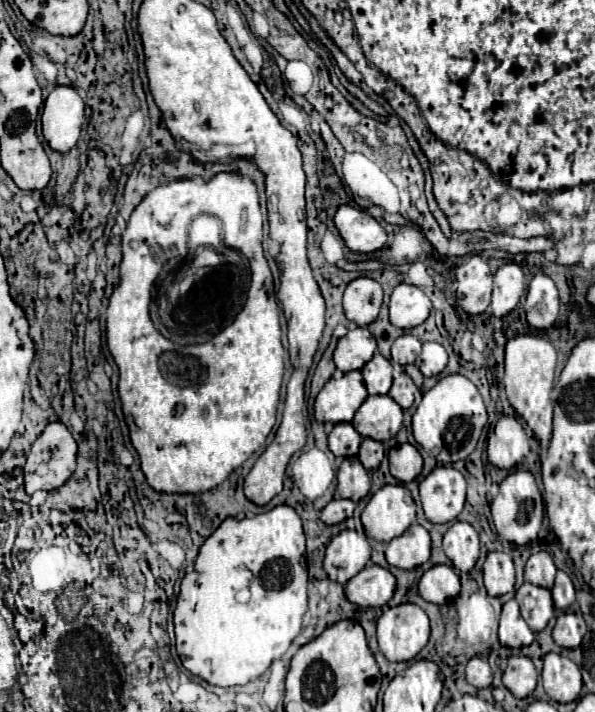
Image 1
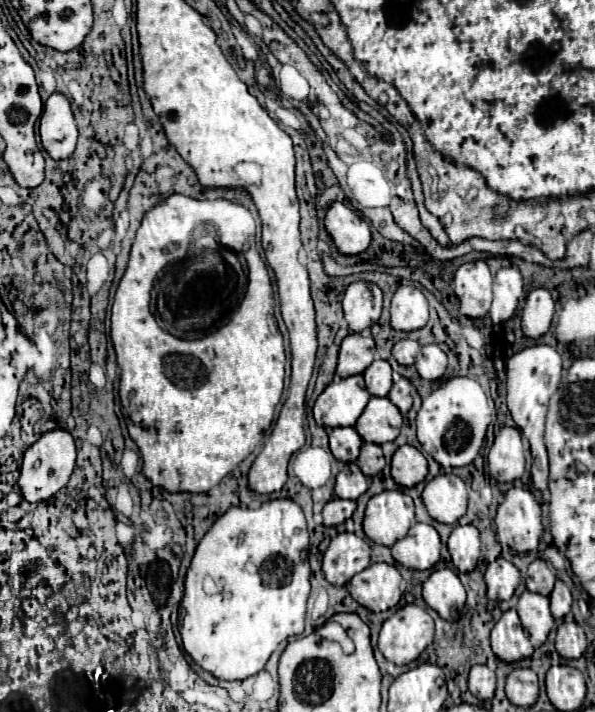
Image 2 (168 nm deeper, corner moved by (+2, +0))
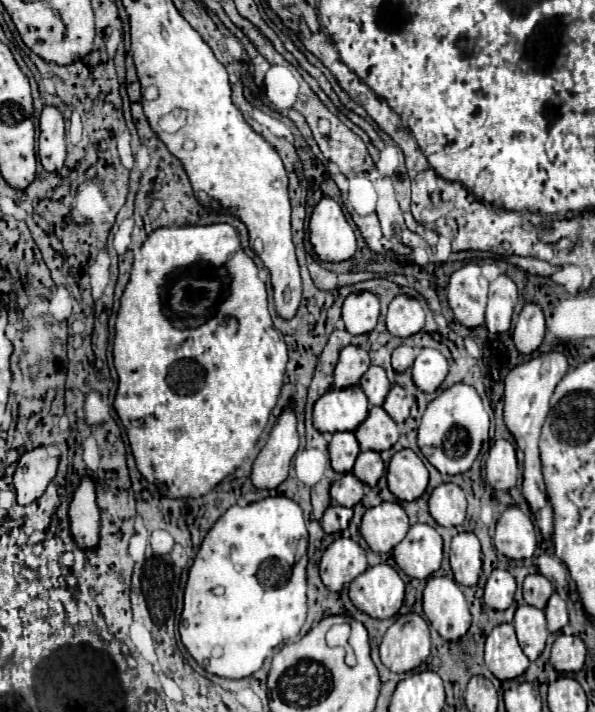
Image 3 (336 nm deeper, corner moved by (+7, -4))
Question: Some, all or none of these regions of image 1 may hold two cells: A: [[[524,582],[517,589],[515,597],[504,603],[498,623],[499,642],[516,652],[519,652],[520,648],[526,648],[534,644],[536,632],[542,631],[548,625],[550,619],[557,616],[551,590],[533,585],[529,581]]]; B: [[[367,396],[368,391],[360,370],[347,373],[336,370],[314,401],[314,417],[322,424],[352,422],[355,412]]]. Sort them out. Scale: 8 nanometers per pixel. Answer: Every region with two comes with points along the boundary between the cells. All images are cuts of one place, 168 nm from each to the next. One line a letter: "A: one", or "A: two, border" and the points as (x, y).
A: two, border (514, 597), (522, 618), (535, 632)
B: one

